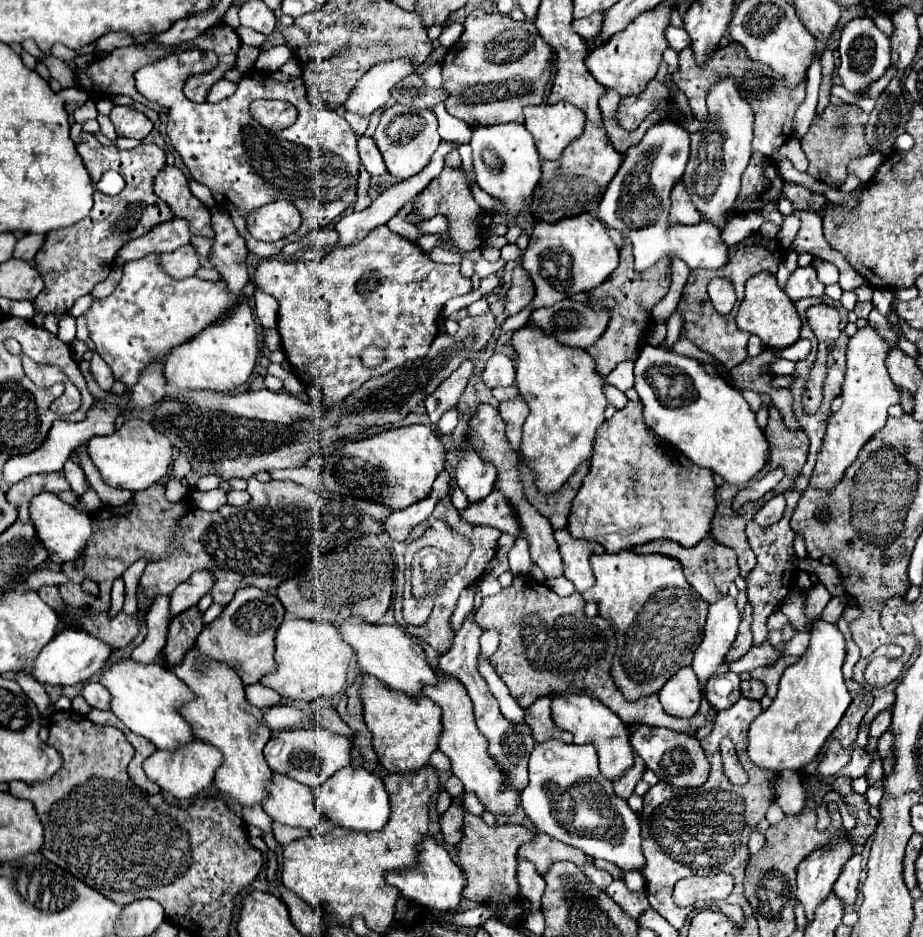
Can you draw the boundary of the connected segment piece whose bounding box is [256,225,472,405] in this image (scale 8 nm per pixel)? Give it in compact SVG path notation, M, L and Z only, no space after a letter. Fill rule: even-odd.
M380 225L356 247L336 247L316 263L286 263L278 259L262 261L256 269L256 287L270 293L280 303L278 333L282 337L282 347L290 365L296 373L302 373L304 367L304 371L312 375L314 383L322 389L324 403L332 405L362 387L368 379L384 375L404 365L406 361L424 357L430 349L430 343L438 335L436 321L446 301L454 295L468 293L472 289L472 281L460 273L460 265L434 263L416 243L390 231L388 225ZM366 345L380 345L386 351L386 361L380 367L362 367L360 351Z

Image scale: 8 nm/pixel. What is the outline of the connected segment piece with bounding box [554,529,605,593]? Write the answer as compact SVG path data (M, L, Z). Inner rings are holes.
M568 529L556 531L556 541L560 547L560 555L564 561L564 577L570 579L578 593L584 593L594 587L594 573L588 565L588 559L592 554L604 553L605 549L600 543L586 541L586 539L574 539Z

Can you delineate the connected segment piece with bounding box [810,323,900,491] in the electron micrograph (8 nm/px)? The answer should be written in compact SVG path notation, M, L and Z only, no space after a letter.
M870 323L858 329L858 333L850 339L848 355L846 355L848 371L846 371L846 379L844 379L842 395L840 395L844 403L840 411L832 413L832 417L828 419L824 445L818 453L810 487L820 487L820 489L830 491L838 483L838 479L842 479L846 467L850 467L850 463L856 459L866 439L870 439L884 427L888 419L888 413L886 413L888 407L900 403L900 391L892 383L888 375L888 367L886 367L888 351L890 351L888 341L882 339L880 333Z

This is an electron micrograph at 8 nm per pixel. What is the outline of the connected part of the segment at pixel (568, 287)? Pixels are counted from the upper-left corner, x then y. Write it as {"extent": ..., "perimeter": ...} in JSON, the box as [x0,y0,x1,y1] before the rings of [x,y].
{"extent":[498,213,618,337],"perimeter":[[[590,213],[564,217],[554,223],[536,221],[532,227],[530,245],[526,253],[522,255],[522,267],[530,273],[534,281],[536,297],[530,303],[530,307],[526,307],[518,315],[508,317],[498,327],[498,337],[512,335],[520,327],[524,327],[524,323],[530,317],[530,311],[534,311],[536,307],[550,307],[564,297],[570,297],[574,293],[588,291],[594,285],[600,285],[618,267],[618,249],[608,237],[606,227],[598,219],[594,219]]]}

